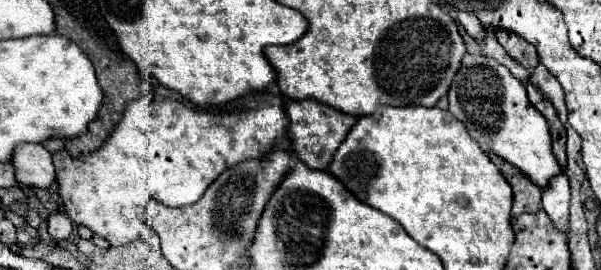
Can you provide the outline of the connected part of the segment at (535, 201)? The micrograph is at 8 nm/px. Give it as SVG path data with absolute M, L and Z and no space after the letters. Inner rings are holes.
M487 154L491 162L501 170L505 180L513 188L513 210L511 216L519 216L523 212L539 212L541 210L541 188L529 180L519 168L509 164L507 160L501 160L497 154Z

